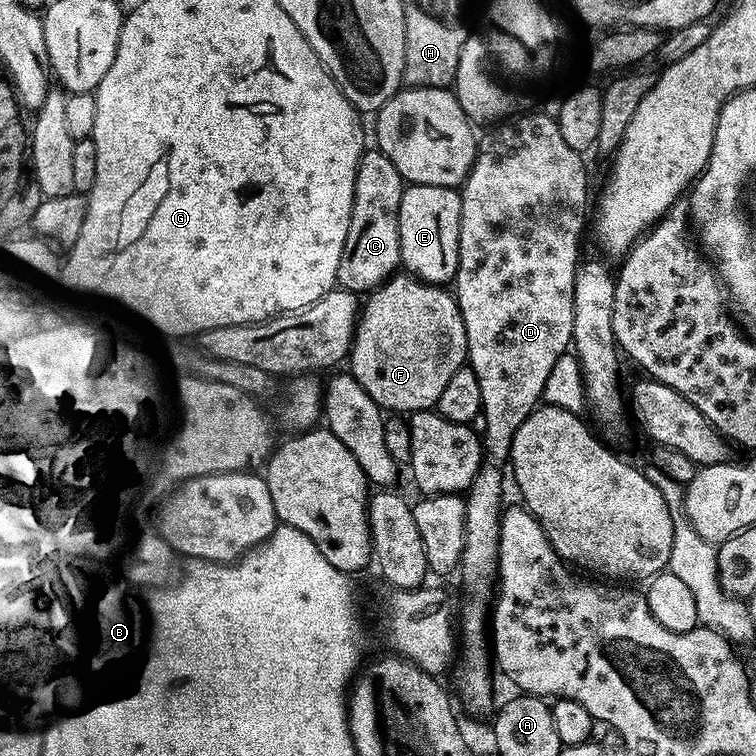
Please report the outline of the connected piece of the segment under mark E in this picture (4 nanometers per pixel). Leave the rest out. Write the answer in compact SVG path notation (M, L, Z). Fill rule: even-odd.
M408 184L400 203L401 265L416 279L423 280L425 284L444 286L455 281L459 249L459 191L429 184Z

